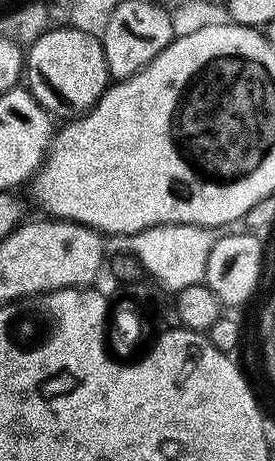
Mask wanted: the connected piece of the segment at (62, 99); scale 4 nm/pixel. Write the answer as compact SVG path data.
M51 27L35 40L25 53L25 85L42 109L56 118L74 119L92 109L107 90L109 74L105 63L102 40L72 27Z

